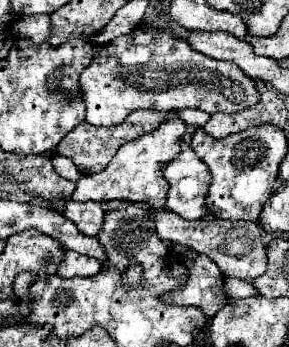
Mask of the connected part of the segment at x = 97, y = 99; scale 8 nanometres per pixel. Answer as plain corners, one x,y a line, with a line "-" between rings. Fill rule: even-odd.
135,28
131,34
115,38
103,46
97,46
93,60
83,68
79,76
83,90
83,100
87,104
87,122
93,126
115,126
121,124
133,110
153,108
153,110
181,110
199,108
207,114
215,112
237,112
259,102
255,82
235,64
213,60
201,52
193,52
191,46
177,36
167,36
167,30
155,28

